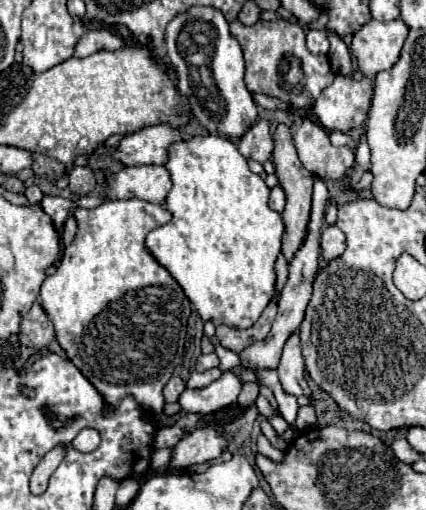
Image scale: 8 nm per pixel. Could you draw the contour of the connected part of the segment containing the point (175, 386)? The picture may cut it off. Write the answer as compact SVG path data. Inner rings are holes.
M172 376L168 380L168 384L164 386L164 400L166 400L166 404L174 404L178 400L178 396L184 392L184 388L186 388L184 380L180 376Z

